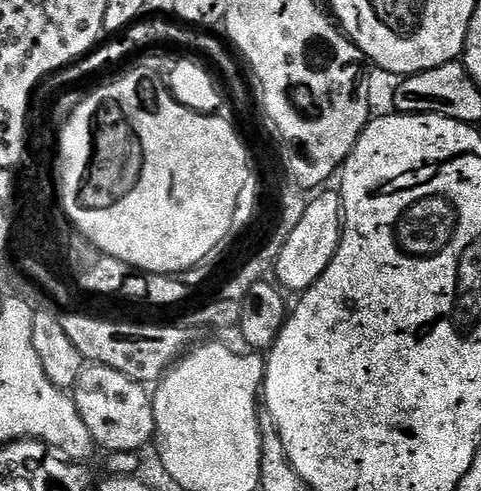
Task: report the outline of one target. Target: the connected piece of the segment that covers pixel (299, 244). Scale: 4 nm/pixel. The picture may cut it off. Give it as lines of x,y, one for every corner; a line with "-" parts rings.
329,189
318,190
314,194
318,195
309,199
307,209
303,209
299,225
295,225
291,237
287,237
287,245
283,245
277,262
273,265
272,274
286,292
303,293
311,285
315,285
315,281
319,281
319,277
327,269
327,265
333,260
341,244
343,226
341,192
337,189
325,190

